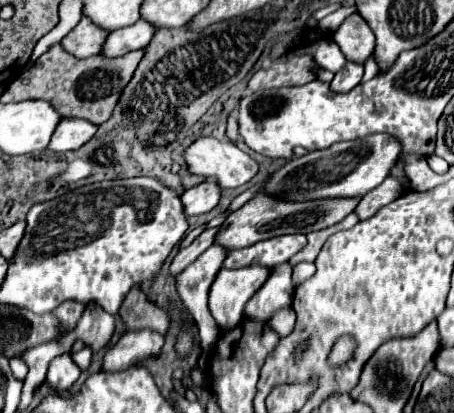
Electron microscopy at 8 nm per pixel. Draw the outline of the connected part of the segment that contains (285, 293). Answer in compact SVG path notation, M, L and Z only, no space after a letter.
M280 264L272 270L266 284L244 306L244 314L252 314L254 318L260 318L262 322L266 322L276 310L292 304L294 284L290 280L292 268L288 266L290 264Z

